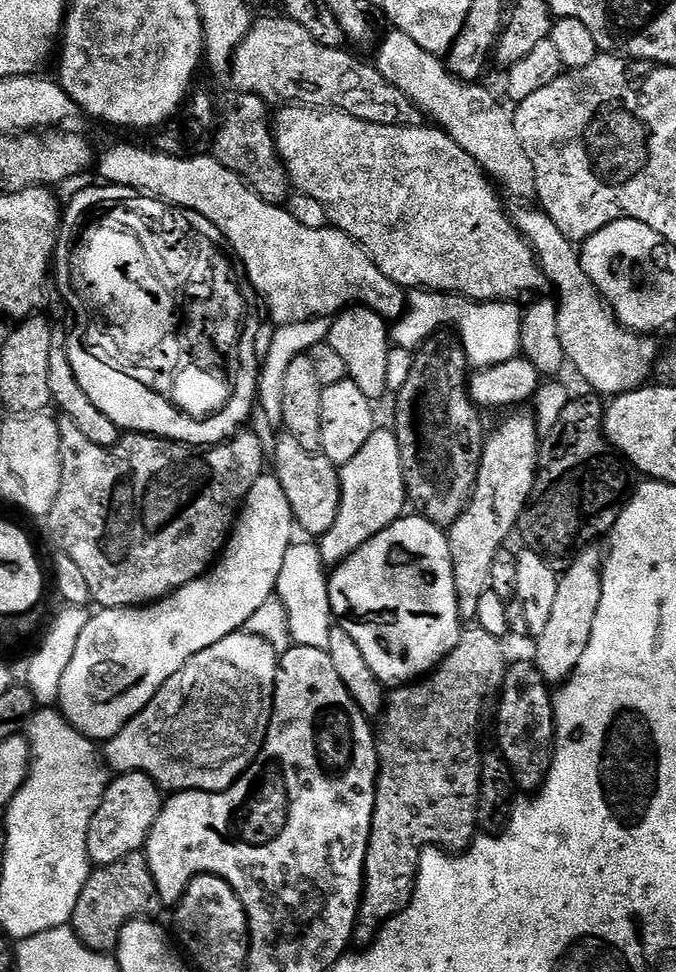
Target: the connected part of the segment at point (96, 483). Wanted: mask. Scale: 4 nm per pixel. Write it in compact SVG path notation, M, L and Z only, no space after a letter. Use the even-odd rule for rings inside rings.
M61 415L58 420L60 426L60 457L62 458L62 482L58 486L58 498L54 498L54 506L49 510L46 523L48 532L54 543L60 547L63 555L70 557L78 565L78 570L86 577L86 586L90 586L90 594L95 603L105 608L139 608L163 600L172 592L177 592L182 586L200 579L216 563L219 555L228 545L228 537L232 535L232 528L236 525L236 517L244 507L246 494L250 494L250 486L258 482L258 478L265 475L264 444L249 430L241 430L231 440L223 444L211 446L193 446L180 444L177 440L164 440L161 436L146 436L142 432L121 435L120 441L114 446L103 448L95 442L90 442L70 418Z

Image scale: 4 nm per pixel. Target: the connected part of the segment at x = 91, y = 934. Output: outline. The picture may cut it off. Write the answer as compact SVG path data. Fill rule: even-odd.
M143 851L131 852L126 854L126 858L118 858L118 862L99 865L91 872L86 886L82 886L82 894L78 894L78 906L74 906L70 927L90 950L108 954L120 943L120 935L127 924L132 920L155 917L155 912L161 911L161 908L158 886L154 882L154 874L150 872L147 856Z

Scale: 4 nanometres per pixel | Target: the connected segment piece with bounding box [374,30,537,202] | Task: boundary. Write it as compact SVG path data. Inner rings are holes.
M395 30L389 33L374 57L382 78L386 78L390 86L398 86L427 119L428 116L432 119L429 121L435 127L454 138L454 142L458 142L458 146L462 146L462 150L466 150L466 154L480 164L480 169L488 173L505 193L508 191L516 202L535 201L534 162L530 162L522 141L518 139L518 130L514 130L512 112L500 108L495 94L483 88L483 83L454 78L447 63L437 53L422 50L422 46L418 46L410 34Z

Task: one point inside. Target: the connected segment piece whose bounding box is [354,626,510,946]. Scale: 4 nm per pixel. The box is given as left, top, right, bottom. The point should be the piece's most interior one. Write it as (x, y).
(427, 790)

